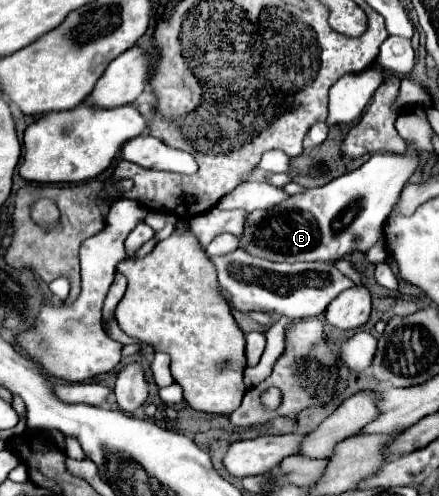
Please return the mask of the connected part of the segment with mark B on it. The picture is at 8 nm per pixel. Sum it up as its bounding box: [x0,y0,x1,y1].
[239,148,419,262]

